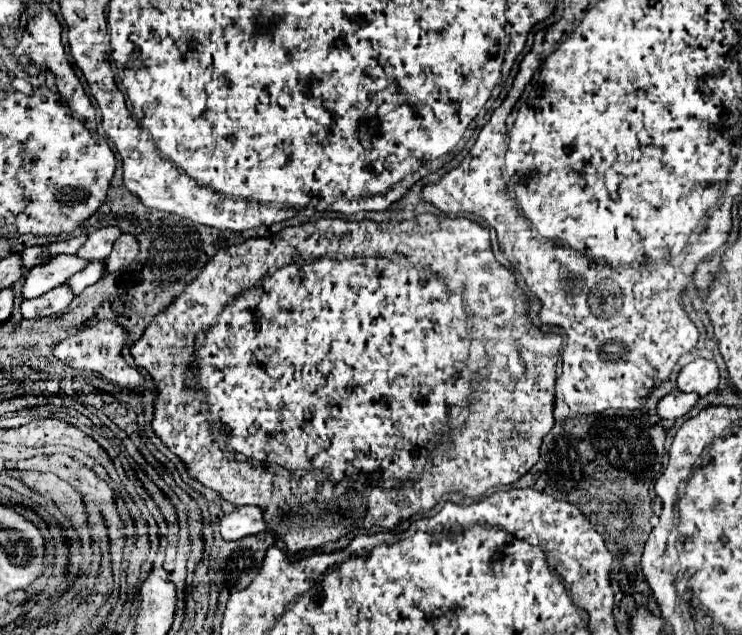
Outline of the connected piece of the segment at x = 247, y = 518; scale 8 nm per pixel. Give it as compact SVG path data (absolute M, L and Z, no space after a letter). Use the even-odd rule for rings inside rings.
M237 507L235 511L223 515L219 521L219 533L227 541L237 541L247 535L255 535L265 531L263 511L259 507Z

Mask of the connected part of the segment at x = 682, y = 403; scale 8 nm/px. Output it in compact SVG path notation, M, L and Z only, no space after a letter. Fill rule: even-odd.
M671 391L669 395L665 395L659 405L657 405L657 415L661 419L679 419L683 415L687 415L693 405L697 403L699 395L697 393L681 393L681 391Z

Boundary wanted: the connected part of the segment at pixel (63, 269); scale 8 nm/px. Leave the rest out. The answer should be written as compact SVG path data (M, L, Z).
M59 255L59 257L53 257L39 267L33 267L25 275L21 297L35 299L35 297L63 285L69 277L73 277L85 265L87 265L87 261L81 257L77 259L77 255Z

